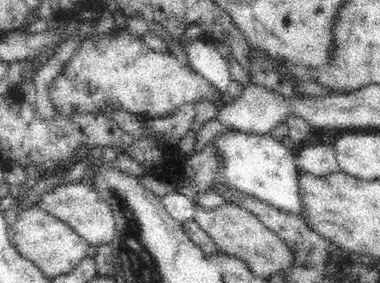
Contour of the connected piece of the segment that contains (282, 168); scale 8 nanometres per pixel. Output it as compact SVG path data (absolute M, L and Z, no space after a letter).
M233 129L219 133L213 142L220 155L220 182L284 212L305 217L298 192L299 167L296 164L296 152L289 150L283 142L275 141L270 134L247 134Z

